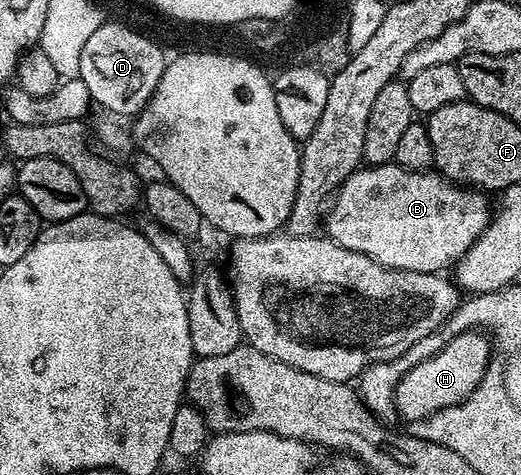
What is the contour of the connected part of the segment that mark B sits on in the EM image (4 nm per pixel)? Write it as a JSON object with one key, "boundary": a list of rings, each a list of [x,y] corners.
{"boundary":[[[394,162],[363,166],[345,178],[330,201],[325,212],[325,236],[334,244],[345,246],[345,250],[365,254],[386,268],[442,273],[458,264],[469,246],[473,246],[473,242],[477,242],[477,238],[487,229],[493,212],[489,204],[487,208],[487,200],[483,196],[486,195],[482,191],[446,180],[435,170],[410,172]]]}

